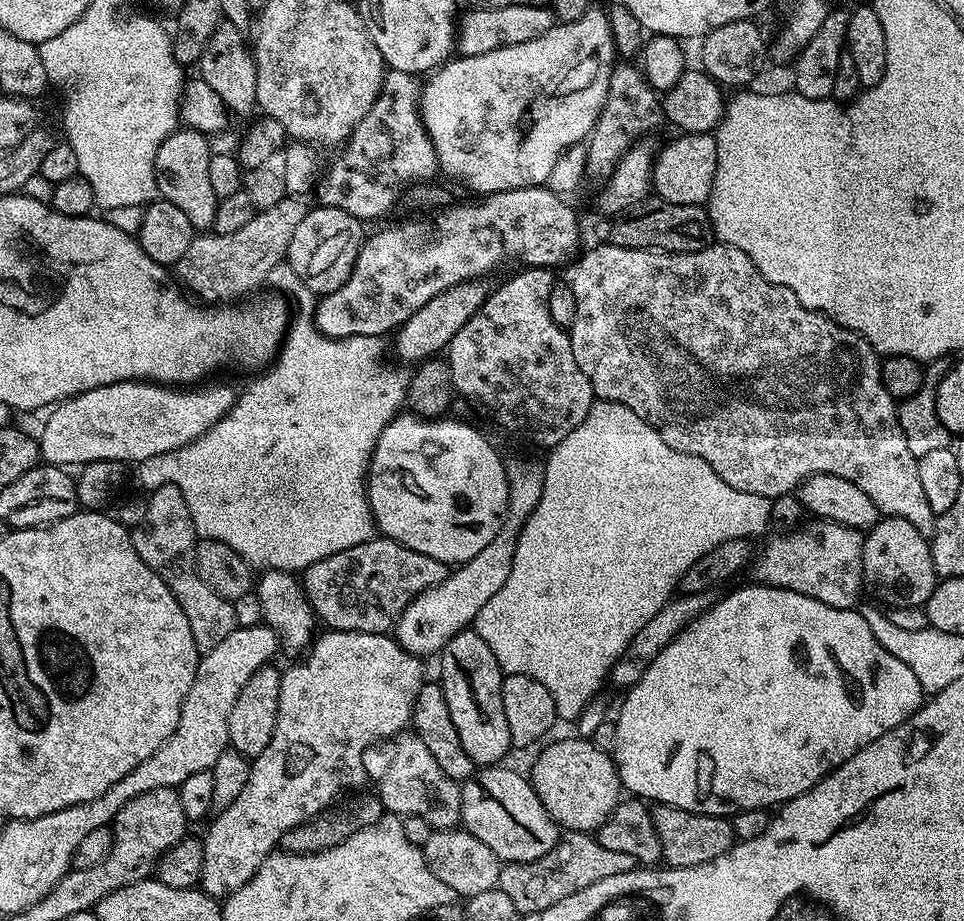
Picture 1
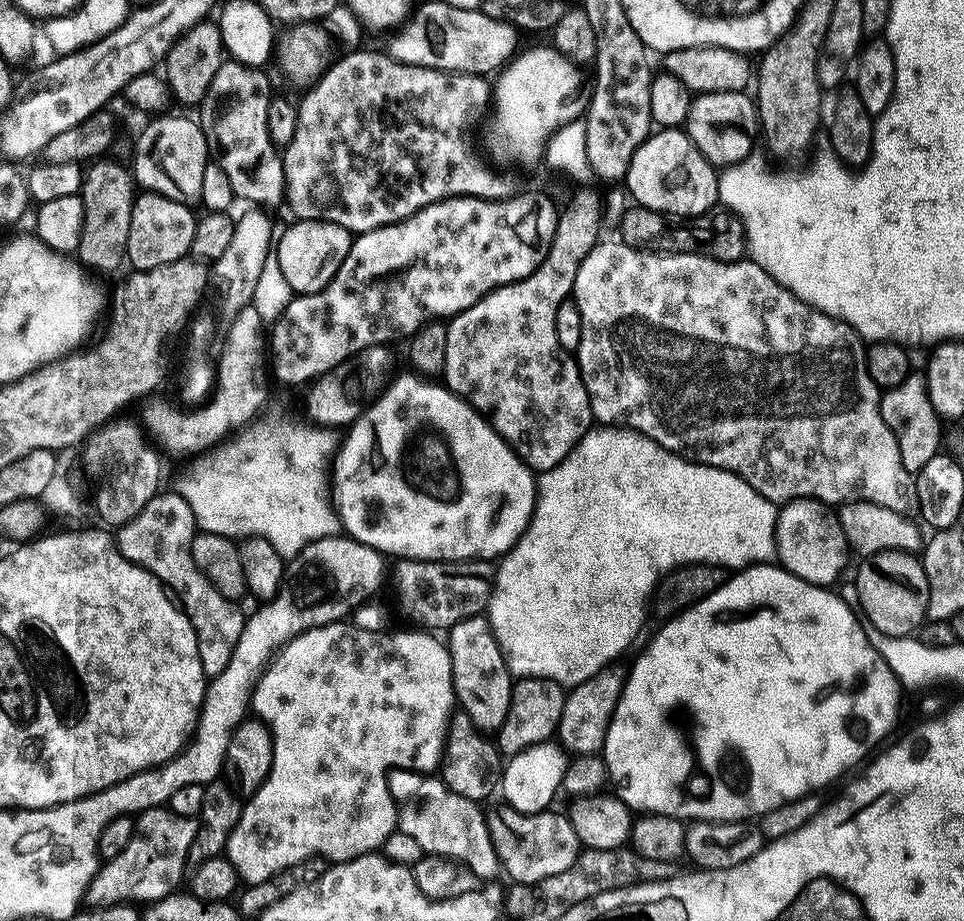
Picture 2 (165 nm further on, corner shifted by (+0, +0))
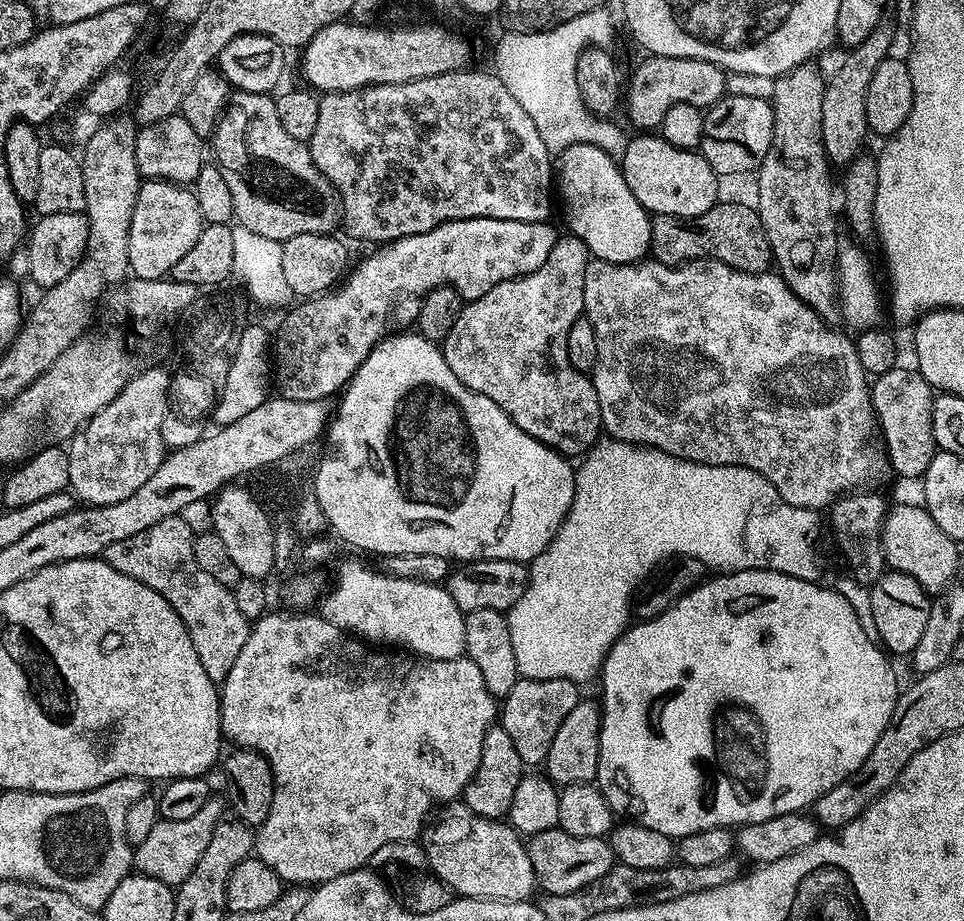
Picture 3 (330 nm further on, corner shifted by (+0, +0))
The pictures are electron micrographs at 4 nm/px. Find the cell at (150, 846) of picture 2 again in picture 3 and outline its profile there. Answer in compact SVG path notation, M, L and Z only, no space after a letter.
M209 798L206 806L198 810L191 818L185 820L157 819L156 825L142 843L135 845L137 873L153 876L156 880L169 886L178 886L186 878L190 878L190 870L198 864L202 850L206 850L210 842L210 834L214 834L214 826L225 815L224 808L216 801Z

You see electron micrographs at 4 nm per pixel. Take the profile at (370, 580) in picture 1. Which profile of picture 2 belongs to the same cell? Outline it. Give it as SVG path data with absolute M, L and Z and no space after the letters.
M397 559L396 564L396 600L400 608L413 620L413 625L428 630L447 630L460 620L479 616L487 609L492 596L494 568L487 560L406 560Z

